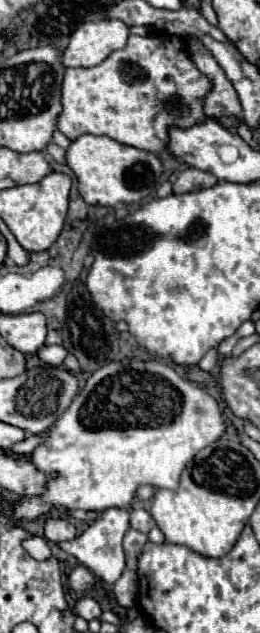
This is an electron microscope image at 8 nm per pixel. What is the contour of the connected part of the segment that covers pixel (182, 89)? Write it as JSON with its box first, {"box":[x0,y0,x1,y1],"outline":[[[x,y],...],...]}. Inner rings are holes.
{"box":[56,35,212,153],"outline":[[[130,35],[124,49],[114,51],[90,69],[66,69],[62,81],[62,111],[56,127],[70,141],[84,135],[108,135],[136,149],[162,153],[168,127],[190,127],[206,119],[202,99],[212,83],[192,63],[186,43],[176,35]]]}

